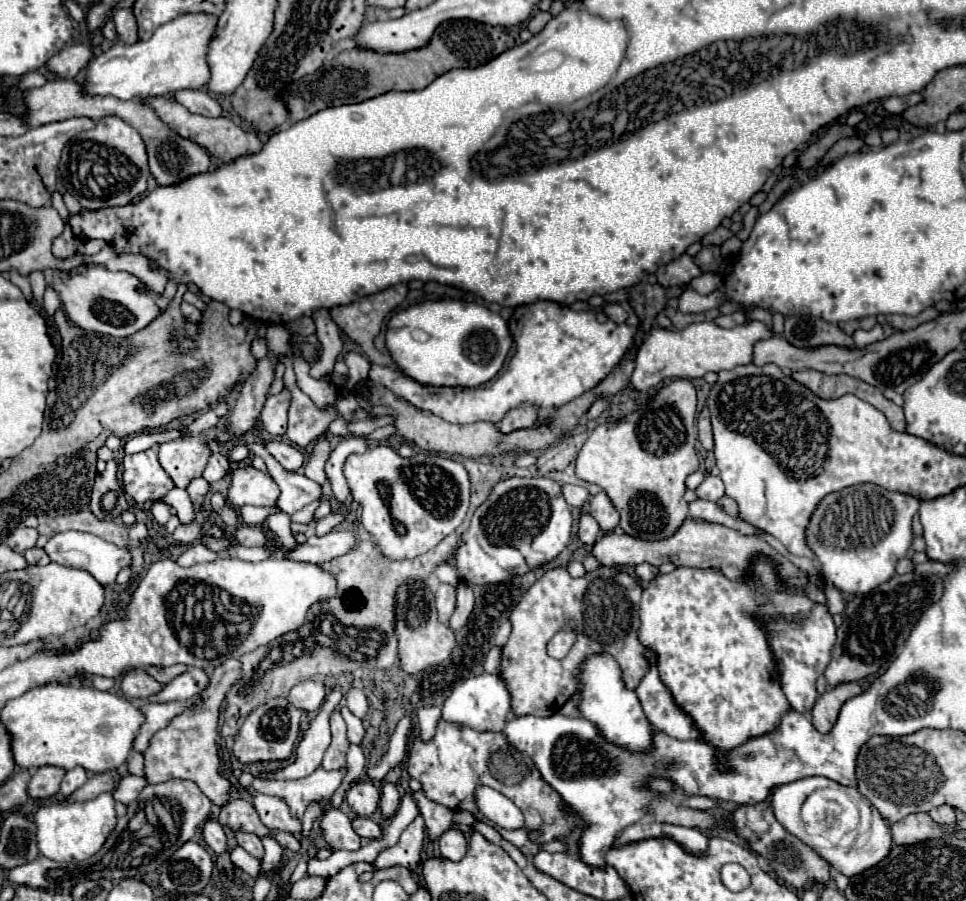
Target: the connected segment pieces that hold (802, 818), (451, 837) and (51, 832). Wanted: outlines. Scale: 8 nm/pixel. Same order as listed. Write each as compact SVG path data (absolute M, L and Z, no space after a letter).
M826 777L798 779L772 791L772 809L776 819L798 839L820 853L834 869L846 877L860 875L878 865L892 849L890 825L878 809L852 787L842 787Z
M456 827L448 829L446 833L440 835L438 839L440 843L440 851L442 851L442 857L450 859L450 861L458 861L466 855L466 847L468 847L468 841L464 837L464 833Z
M102 793L86 803L52 803L48 807L40 807L34 821L38 825L38 849L44 857L54 861L86 861L102 849L104 841L116 827L114 799L110 793Z

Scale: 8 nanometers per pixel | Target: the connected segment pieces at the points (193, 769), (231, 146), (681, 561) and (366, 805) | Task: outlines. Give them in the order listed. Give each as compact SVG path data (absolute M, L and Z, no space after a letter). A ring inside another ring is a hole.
M226 659L220 667L214 669L210 675L208 687L202 691L198 701L192 703L182 715L174 717L168 727L160 729L152 739L144 755L144 773L148 783L164 783L172 777L194 781L200 791L218 807L228 803L228 797L232 793L232 783L228 777L220 773L220 755L218 755L218 719L220 709L224 701L224 693L230 685L238 681L240 675L240 661L238 659Z
M146 97L146 99L140 99L140 101L146 103L174 133L178 133L184 139L194 141L196 145L204 147L212 157L216 157L224 163L230 161L230 159L236 159L238 155L260 151L260 147L262 147L262 141L258 141L256 133L252 133L252 131L246 133L242 127L238 127L228 117L204 117L204 115L198 115L198 113L190 113L186 107L182 107L180 103L176 103L170 97ZM246 135L248 135L248 145L246 145Z
M686 519L682 523L682 527L670 537L670 539L662 539L662 541L642 541L642 539L634 539L626 533L606 533L602 539L598 539L592 545L590 555L598 559L600 565L640 565L644 561L652 563L652 565L662 565L662 563L676 563L676 565L684 565L684 567L696 567L696 569L716 569L720 571L724 577L728 577L730 581L744 581L746 573L748 573L748 561L754 553L766 553L770 555L776 563L778 563L778 571L784 583L788 585L804 585L808 591L808 597L812 601L818 603L826 603L824 593L814 587L806 575L802 575L800 569L796 569L790 561L786 561L782 555L778 555L768 543L756 539L756 537L748 537L742 535L734 529L728 529L724 525L714 525L714 523L706 523L706 521L694 521L694 519Z
M370 779L356 781L346 791L348 807L352 809L352 813L360 817L370 817L378 809L378 801L380 801L380 789Z

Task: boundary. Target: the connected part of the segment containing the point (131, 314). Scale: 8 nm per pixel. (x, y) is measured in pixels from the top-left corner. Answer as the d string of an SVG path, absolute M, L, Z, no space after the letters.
M84 265L74 269L70 275L54 271L54 291L58 293L64 311L72 323L86 331L96 331L112 337L126 337L158 317L158 305L148 293L146 285L126 271L108 271L102 265Z

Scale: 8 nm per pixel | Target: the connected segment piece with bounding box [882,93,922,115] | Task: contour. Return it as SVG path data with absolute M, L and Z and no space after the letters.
M914 93L914 95L908 95L908 97L888 97L882 105L888 113L896 113L900 115L906 107L914 105L914 103L920 103L922 101L922 95L920 93Z

